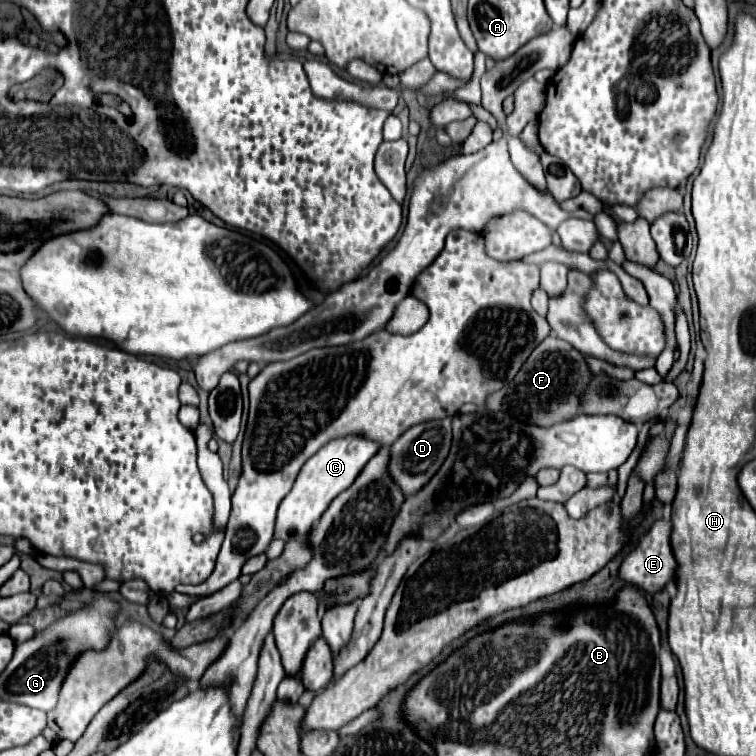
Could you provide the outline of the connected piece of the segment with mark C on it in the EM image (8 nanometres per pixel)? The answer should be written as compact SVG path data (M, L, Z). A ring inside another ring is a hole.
M341 436L341 438L327 442L317 454L313 454L303 464L291 492L279 504L275 538L291 540L291 538L301 538L301 536L309 534L309 530L321 518L321 514L327 510L331 500L355 482L359 472L379 452L379 448L381 448L379 442L373 442L365 436Z

